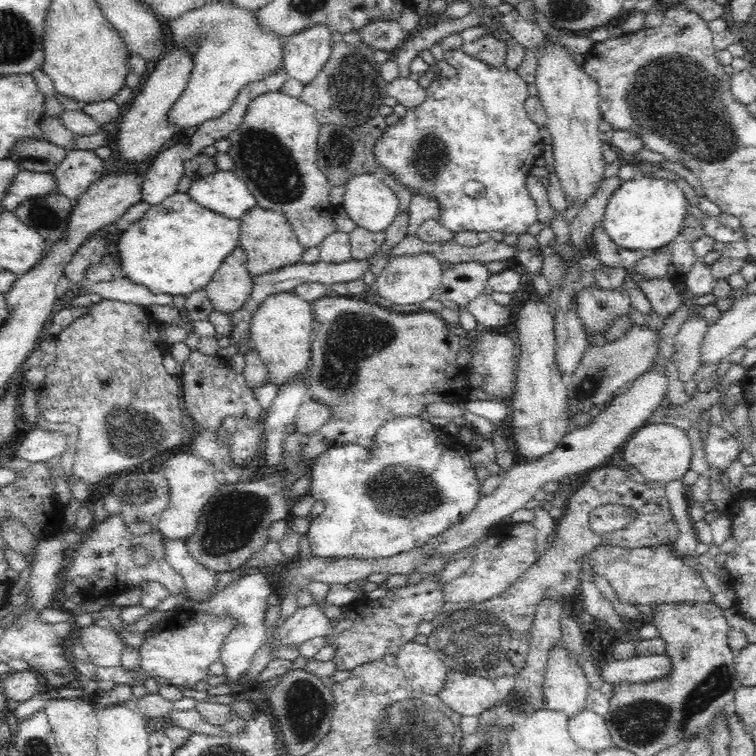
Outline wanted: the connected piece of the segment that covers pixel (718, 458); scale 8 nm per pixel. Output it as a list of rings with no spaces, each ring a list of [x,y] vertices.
[[[711,424],[704,448],[709,470],[719,469],[722,473],[732,462],[738,460],[743,444],[724,428]]]

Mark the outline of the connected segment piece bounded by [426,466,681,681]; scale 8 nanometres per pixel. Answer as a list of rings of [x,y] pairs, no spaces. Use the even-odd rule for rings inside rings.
[[[601,466],[592,470],[588,480],[574,494],[568,495],[567,510],[541,557],[499,596],[475,603],[466,610],[438,614],[431,622],[433,629],[426,638],[426,644],[436,651],[449,670],[454,668],[458,672],[493,681],[516,675],[526,666],[532,621],[538,604],[544,598],[563,602],[575,594],[581,583],[579,569],[584,555],[589,555],[600,543],[622,547],[656,547],[676,541],[681,531],[665,492],[664,484],[633,482],[625,470],[616,466]],[[606,504],[632,508],[636,511],[636,519],[625,531],[610,532],[608,538],[601,538],[591,530],[590,512]]]

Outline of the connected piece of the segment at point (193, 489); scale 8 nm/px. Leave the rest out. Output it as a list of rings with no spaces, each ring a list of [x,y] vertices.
[[[188,450],[175,453],[163,464],[163,476],[168,481],[170,490],[169,506],[160,518],[157,530],[169,540],[188,540],[197,528],[198,520],[202,516],[202,510],[210,502],[218,480],[214,476],[214,468],[204,458],[193,455]]]

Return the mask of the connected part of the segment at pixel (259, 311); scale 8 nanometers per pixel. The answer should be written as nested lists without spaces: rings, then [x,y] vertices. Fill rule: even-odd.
[[[292,291],[271,294],[256,309],[250,323],[249,338],[266,365],[267,384],[272,383],[279,390],[285,382],[298,375],[307,378],[311,357],[310,340],[313,339],[310,333],[314,320],[312,303],[302,300]]]

